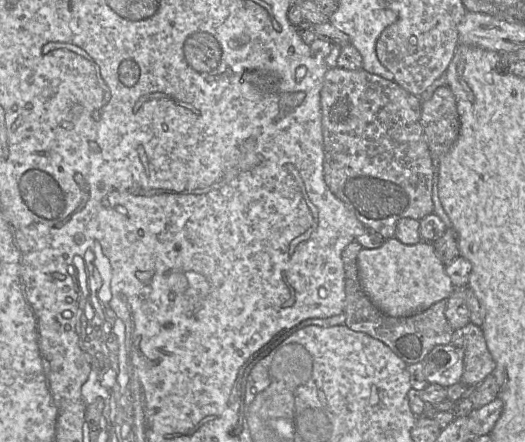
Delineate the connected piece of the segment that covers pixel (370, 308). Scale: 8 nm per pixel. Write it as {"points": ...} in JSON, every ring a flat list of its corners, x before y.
{"points":[[353,240,342,251,345,272,345,325,351,330,363,332,386,344,407,365,421,362,437,345,450,344,454,329,446,316,446,300,441,300,428,309,410,316,393,317,380,311,368,298,359,280,358,253,363,247]]}

